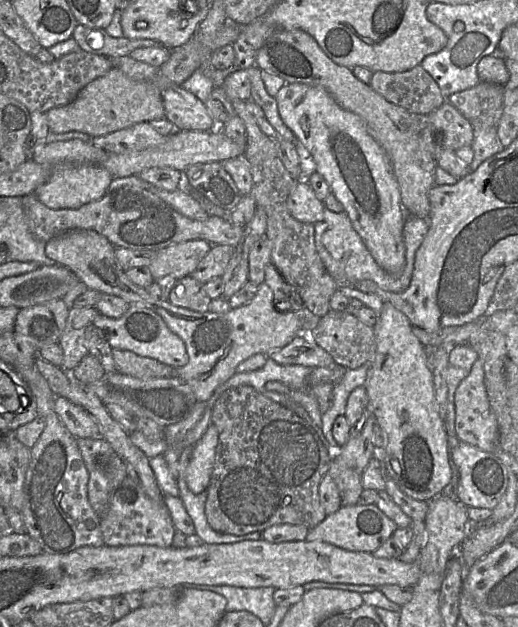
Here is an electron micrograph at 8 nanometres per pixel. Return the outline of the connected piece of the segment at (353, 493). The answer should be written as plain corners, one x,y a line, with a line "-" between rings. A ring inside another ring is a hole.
334,455
327,474
331,476
339,490
342,506
358,504
358,499
364,489
361,473
348,467
344,462
337,461

